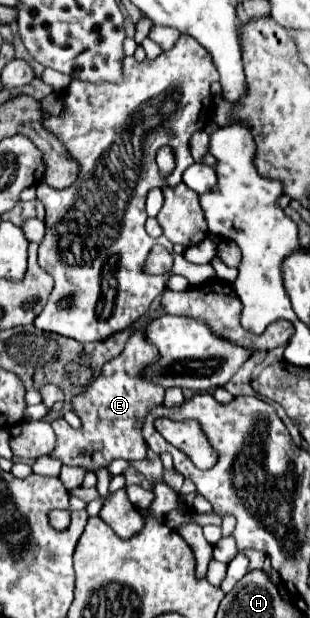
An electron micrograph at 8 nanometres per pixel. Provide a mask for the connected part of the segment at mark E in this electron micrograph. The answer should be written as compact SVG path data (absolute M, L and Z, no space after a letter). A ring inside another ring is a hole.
M145 326L135 328L125 344L123 354L107 362L89 390L73 400L73 410L81 418L83 426L75 430L63 418L51 422L57 434L57 446L49 452L49 456L57 458L63 466L79 466L87 472L97 472L115 458L143 460L147 454L147 444L141 436L143 418L153 406L161 404L165 396L163 386L157 386L145 378L145 370L153 366L155 360L157 348L145 338Z

